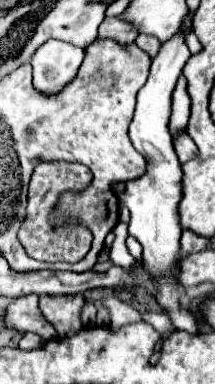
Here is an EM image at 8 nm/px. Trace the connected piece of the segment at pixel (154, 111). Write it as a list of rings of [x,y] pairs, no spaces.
[[[185,33],[175,35],[173,39],[165,41],[157,59],[151,63],[151,73],[147,83],[137,95],[137,109],[133,123],[129,127],[129,137],[133,147],[145,155],[147,159],[147,171],[143,177],[133,179],[127,183],[127,191],[119,195],[121,207],[127,207],[131,211],[129,221],[129,235],[133,235],[143,245],[143,261],[147,273],[153,277],[151,289],[157,299],[157,303],[167,311],[167,315],[173,321],[175,329],[197,333],[197,319],[195,315],[183,307],[181,303],[181,287],[177,283],[177,267],[181,261],[179,253],[179,237],[181,237],[181,223],[177,215],[177,205],[181,201],[181,163],[175,155],[171,133],[169,133],[169,117],[171,117],[171,95],[177,85],[177,79],[183,73],[185,63],[189,61],[191,53],[185,45]]]

